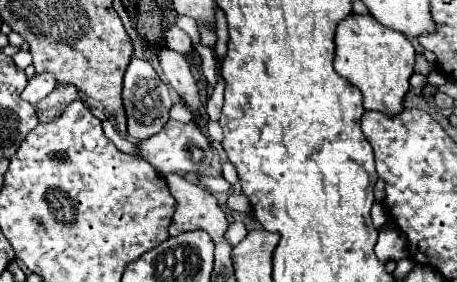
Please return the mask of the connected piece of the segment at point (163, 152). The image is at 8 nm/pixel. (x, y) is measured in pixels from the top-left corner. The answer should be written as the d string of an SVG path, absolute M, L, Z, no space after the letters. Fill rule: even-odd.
M170 119L158 135L140 141L136 145L136 151L144 161L150 161L150 165L156 167L156 171L162 175L168 175L168 173L180 173L180 175L202 173L212 161L210 141L206 139L206 135L198 129L198 125L194 121L178 123L178 121Z

